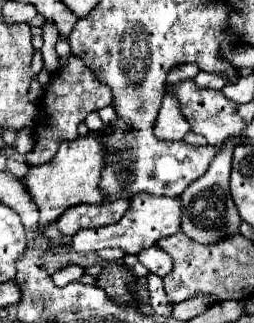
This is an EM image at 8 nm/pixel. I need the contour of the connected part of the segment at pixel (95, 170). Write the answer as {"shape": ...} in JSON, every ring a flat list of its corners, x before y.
{"shape":[[89,131,85,137,63,141,59,145,57,155,49,163,31,167,27,177,23,177,23,185,27,187,29,195,33,197,33,201,41,211,41,219,39,219,41,229,45,229,47,223,53,223,57,215,61,215,71,205,105,203,105,195,101,195,101,189,99,189,99,177,101,177,101,171,105,169,103,165,107,157,109,157,109,151,107,151,105,135,101,131]]}

